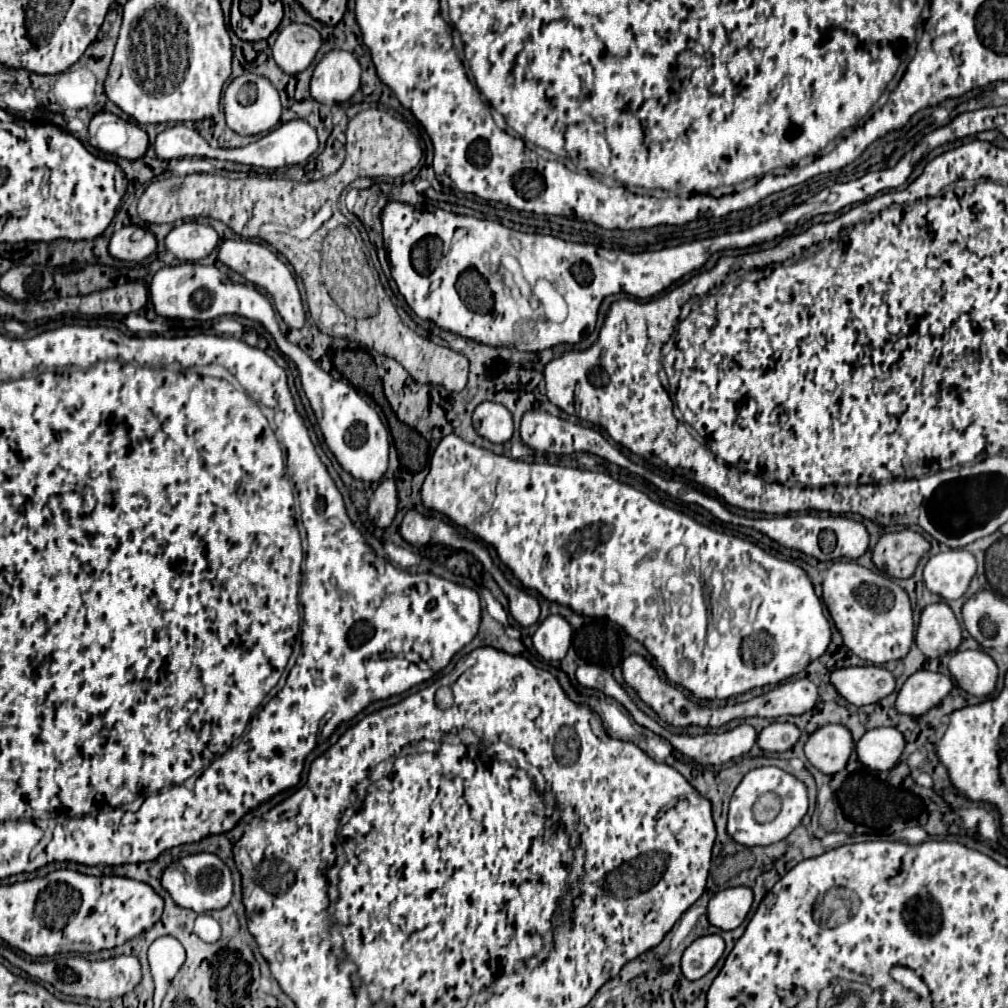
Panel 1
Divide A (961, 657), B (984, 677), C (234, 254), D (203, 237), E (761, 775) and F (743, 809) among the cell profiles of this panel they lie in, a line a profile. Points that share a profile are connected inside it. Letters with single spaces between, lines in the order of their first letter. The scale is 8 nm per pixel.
A B
C
D
E F

